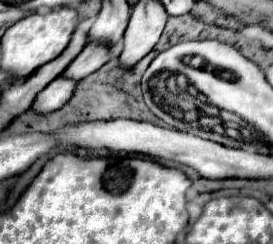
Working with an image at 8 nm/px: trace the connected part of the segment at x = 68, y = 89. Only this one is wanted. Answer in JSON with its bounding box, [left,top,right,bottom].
[32,78,76,116]

